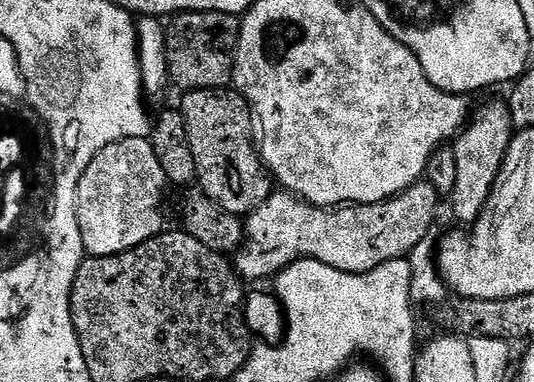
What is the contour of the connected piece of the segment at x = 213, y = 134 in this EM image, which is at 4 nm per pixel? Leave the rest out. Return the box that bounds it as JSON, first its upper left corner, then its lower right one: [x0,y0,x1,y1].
[178,89,274,199]

